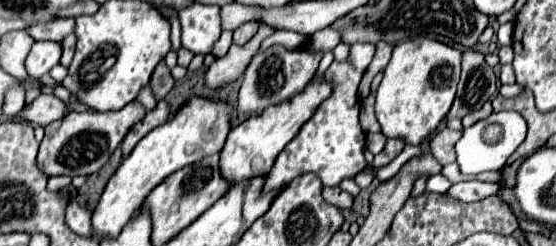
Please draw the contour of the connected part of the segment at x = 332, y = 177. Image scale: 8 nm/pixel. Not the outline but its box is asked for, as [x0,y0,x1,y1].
[264,44,376,192]

